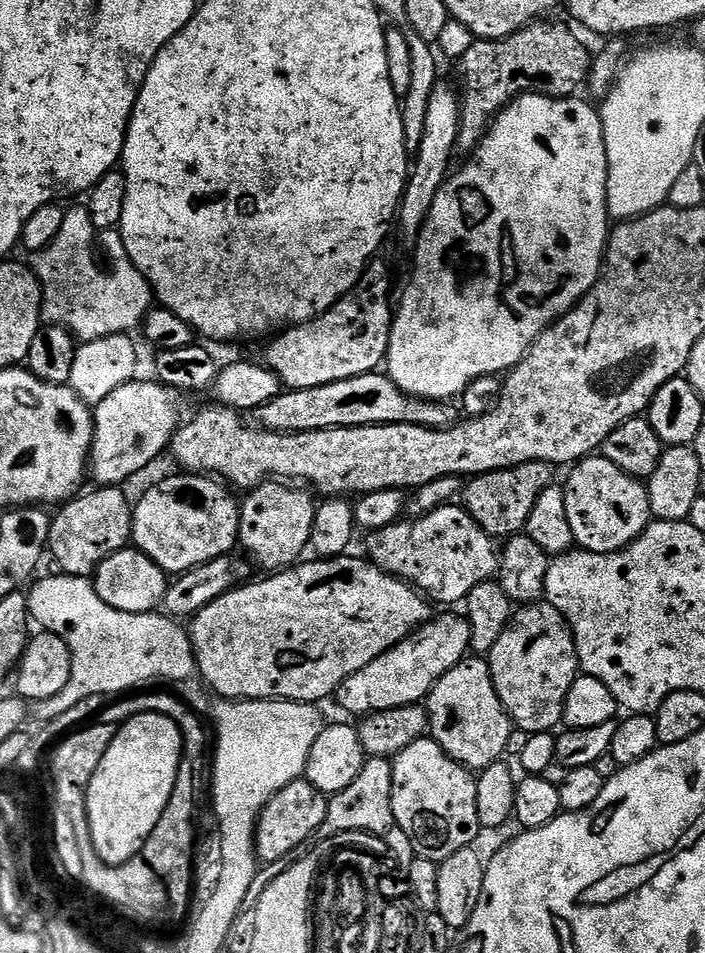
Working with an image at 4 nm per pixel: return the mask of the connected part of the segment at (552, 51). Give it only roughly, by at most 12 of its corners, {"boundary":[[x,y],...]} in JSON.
{"boundary":[[541,18],[460,60],[457,149],[517,96],[577,95],[593,53]]}

